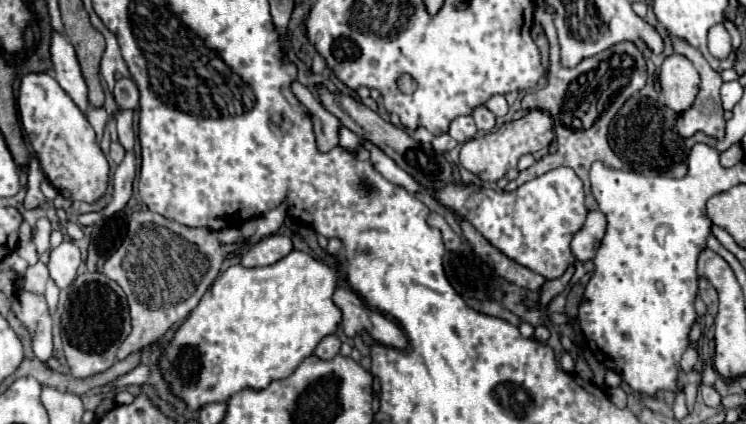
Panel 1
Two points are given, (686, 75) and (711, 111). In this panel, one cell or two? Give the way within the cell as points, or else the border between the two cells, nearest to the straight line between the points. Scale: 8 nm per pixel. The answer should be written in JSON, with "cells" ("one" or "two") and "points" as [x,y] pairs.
{"cells":"two","points":[[675,52],[686,56],[694,64],[694,68],[696,68],[701,78],[699,92],[694,103],[684,112],[677,114]]}

